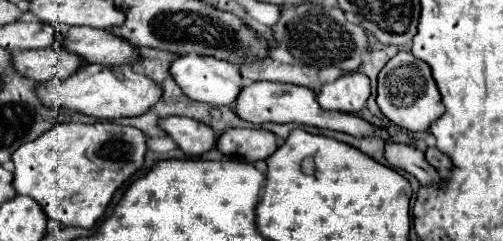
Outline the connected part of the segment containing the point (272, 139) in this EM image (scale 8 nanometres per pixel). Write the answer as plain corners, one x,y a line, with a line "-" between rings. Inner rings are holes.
232,129
218,137
218,149
224,155
258,161
268,159
278,149
278,141
276,135
266,129

